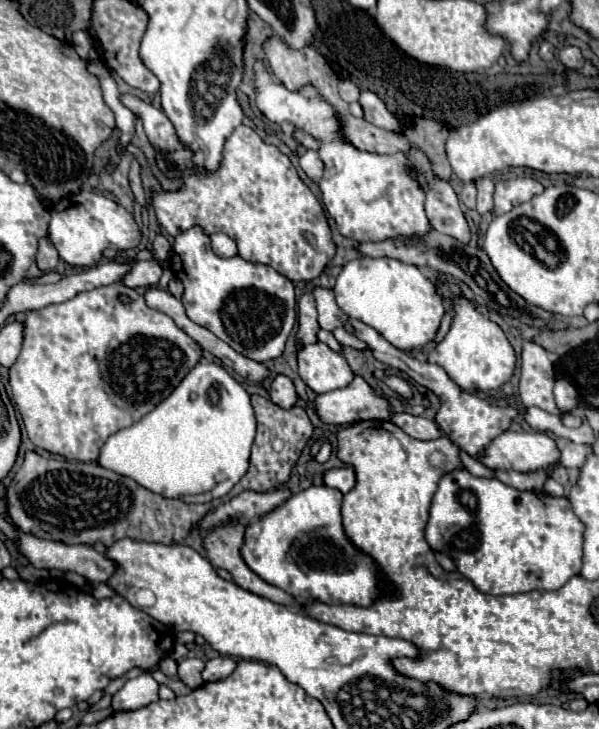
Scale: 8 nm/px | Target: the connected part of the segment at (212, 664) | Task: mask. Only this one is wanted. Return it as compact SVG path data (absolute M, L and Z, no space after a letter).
M215 657L215 659L209 659L205 663L205 669L203 669L203 679L205 681L221 681L225 677L229 677L235 669L235 661L229 659L229 657Z

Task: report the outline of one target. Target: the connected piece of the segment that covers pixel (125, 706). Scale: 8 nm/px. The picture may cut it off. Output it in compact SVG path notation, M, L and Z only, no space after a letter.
M139 675L135 679L129 679L121 691L113 695L113 711L133 711L139 707L145 707L153 701L157 701L157 689L159 683L151 675Z

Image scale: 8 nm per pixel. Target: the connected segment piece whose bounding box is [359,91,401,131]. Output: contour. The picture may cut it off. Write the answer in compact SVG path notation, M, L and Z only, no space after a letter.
M361 91L359 105L363 107L363 119L365 121L371 121L373 125L387 129L387 131L399 131L401 129L399 119L387 111L385 103L373 91Z

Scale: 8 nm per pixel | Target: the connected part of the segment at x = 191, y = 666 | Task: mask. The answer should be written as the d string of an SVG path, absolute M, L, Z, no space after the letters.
M185 659L185 685L187 687L195 689L195 687L203 685L201 669L203 669L203 661L201 659Z

